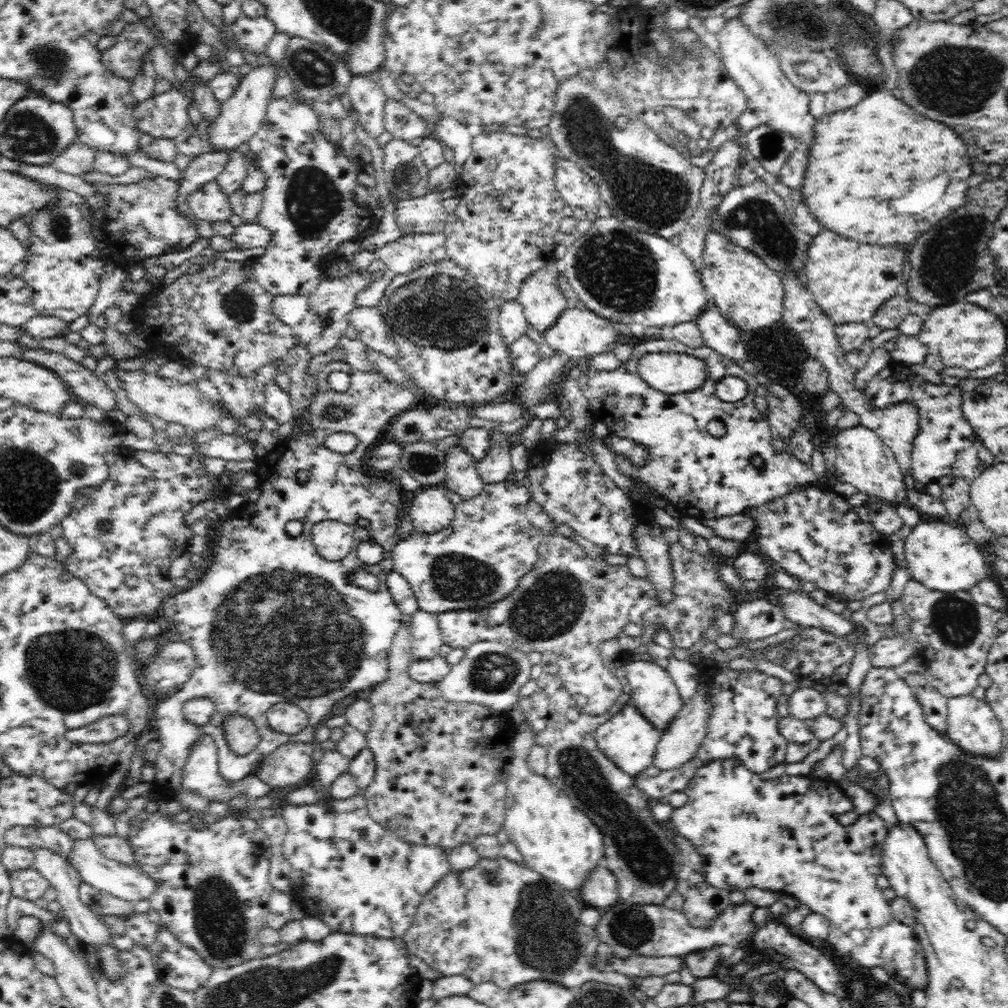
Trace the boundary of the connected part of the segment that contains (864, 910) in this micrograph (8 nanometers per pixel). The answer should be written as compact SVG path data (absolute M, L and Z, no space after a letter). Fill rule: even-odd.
M720 759L702 765L697 770L696 775L691 778L689 786L684 791L688 795L688 803L683 808L674 809L671 821L675 826L674 832L690 841L694 845L694 849L702 856L701 869L709 885L721 889L722 892L732 890L744 892L747 888L761 888L762 890L779 891L781 894L796 897L800 903L811 908L812 912L820 913L828 919L830 923L830 932L827 936L828 944L834 948L836 955L842 958L850 956L852 960L858 960L865 968L872 969L879 966L886 970L891 978L908 985L912 992L915 990L926 992L929 985L927 962L918 934L916 934L913 926L902 924L894 918L890 901L886 900L882 889L876 884L878 876L882 875L882 842L884 842L886 832L888 832L888 823L884 819L875 813L865 813L858 816L858 819L852 824L844 826L838 821L838 818L840 818L840 815L854 810L854 804L848 795L844 794L840 787L836 785L835 780L813 776L801 777L800 775L787 775L786 773L780 777L762 779L758 773L748 770L736 759Z

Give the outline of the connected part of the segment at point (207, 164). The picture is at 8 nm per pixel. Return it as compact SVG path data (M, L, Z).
M208 150L202 155L191 157L186 172L179 180L179 191L176 194L177 212L194 220L187 204L188 198L201 186L215 181L229 161L229 151Z

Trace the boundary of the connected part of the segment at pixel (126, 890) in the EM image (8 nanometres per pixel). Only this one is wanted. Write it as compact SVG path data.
M72 839L72 848L66 860L76 871L78 876L86 883L98 890L110 892L118 898L124 900L137 901L148 898L152 890L156 888L156 881L148 877L146 873L140 870L136 865L127 865L109 858L106 858L97 847L97 844L91 839Z

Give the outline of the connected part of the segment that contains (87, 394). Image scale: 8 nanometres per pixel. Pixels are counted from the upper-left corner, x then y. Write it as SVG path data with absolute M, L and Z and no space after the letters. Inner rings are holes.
M20 343L18 345L20 345L20 359L53 370L73 392L76 400L89 402L105 410L117 408L114 392L82 364L45 348L29 348Z

